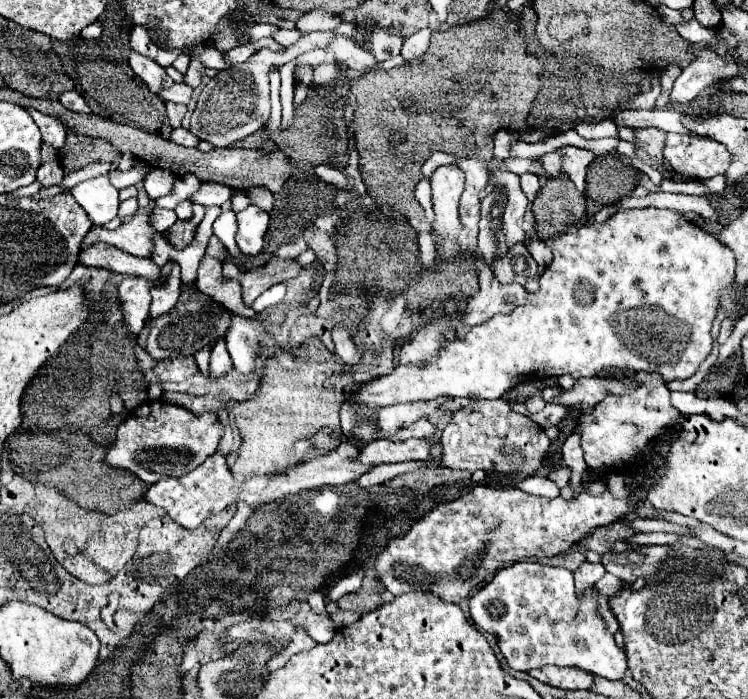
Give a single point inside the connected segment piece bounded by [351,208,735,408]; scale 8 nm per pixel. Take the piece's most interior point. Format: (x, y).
(594, 313)

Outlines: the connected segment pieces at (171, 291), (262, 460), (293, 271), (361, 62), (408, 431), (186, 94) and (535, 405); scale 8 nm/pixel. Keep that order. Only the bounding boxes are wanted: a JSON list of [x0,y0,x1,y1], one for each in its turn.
[[149,260,181,318],[161,338,345,482],[223,256,303,304],[327,36,377,72],[389,420,435,440],[161,84,193,104],[525,392,545,414]]

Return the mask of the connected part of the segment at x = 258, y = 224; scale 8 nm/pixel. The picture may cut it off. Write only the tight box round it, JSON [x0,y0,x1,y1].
[237,206,269,256]

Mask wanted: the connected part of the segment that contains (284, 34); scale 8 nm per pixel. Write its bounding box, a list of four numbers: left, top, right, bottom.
[273,30,305,46]

